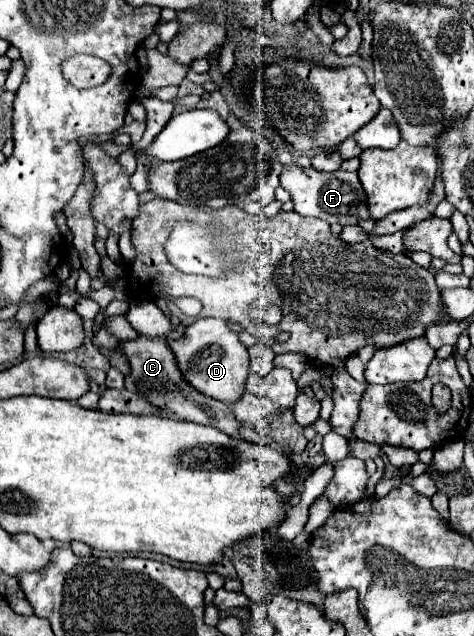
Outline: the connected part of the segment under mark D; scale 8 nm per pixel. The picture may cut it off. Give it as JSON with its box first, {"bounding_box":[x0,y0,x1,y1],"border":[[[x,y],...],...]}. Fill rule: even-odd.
{"bounding_box":[171,318,249,404],"border":[[[199,318],[187,326],[183,338],[171,340],[171,348],[177,356],[177,362],[181,364],[181,372],[185,372],[185,380],[189,380],[197,390],[209,394],[211,398],[231,404],[245,390],[245,380],[249,376],[247,348],[239,342],[239,336],[225,320]]]}

